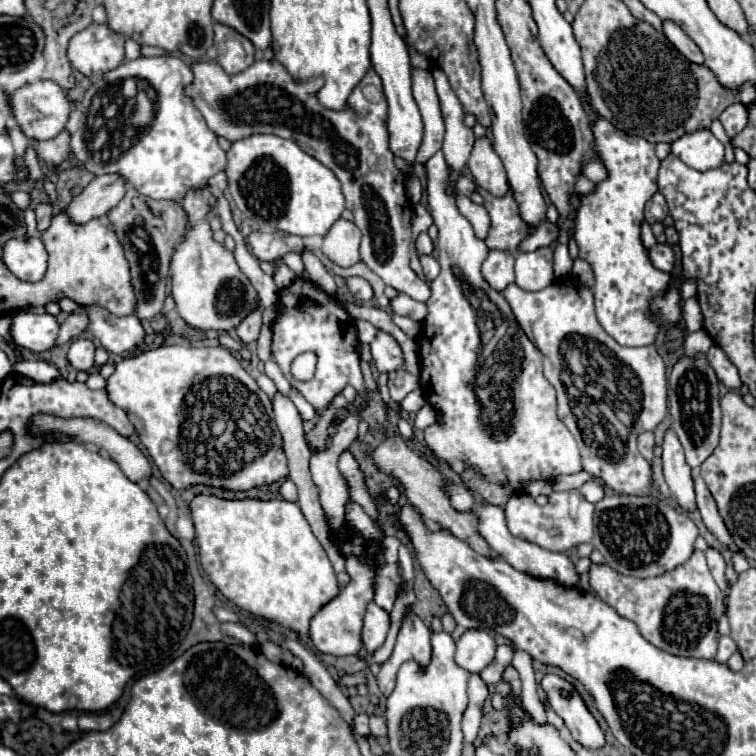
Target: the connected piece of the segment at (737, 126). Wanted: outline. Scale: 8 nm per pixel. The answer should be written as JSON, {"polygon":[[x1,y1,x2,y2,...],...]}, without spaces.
{"polygon":[[734,103,734,105,726,107,718,119,720,119,720,123,724,125,726,135,734,137,734,135,738,135,738,133,744,129,744,125,746,125,746,121,748,121,746,107,744,107,742,103]]}

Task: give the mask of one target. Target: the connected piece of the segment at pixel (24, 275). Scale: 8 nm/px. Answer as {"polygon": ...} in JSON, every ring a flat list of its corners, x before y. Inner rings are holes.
{"polygon":[[40,237,10,239,4,247,2,261,22,281,40,281,46,273,48,253]]}

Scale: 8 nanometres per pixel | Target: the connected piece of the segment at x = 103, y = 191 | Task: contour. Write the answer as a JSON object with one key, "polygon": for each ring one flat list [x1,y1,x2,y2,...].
{"polygon":[[116,173,100,175,72,199,66,211,72,215,74,223,86,223,88,219,106,215,114,205,118,205,126,195,126,189,128,183,124,177]]}

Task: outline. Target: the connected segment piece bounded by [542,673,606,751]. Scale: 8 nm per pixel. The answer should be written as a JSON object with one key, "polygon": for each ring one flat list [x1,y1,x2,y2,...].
{"polygon":[[548,673,542,679,542,687,546,691,550,707,556,711,558,717,564,719,564,725,570,731,574,741,594,751,606,745,606,739,598,721,588,711,588,707,584,705,584,699,574,689,574,685,570,685,568,681,564,681,554,673]]}

